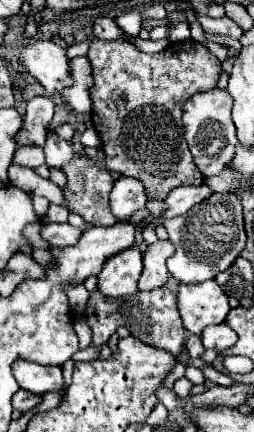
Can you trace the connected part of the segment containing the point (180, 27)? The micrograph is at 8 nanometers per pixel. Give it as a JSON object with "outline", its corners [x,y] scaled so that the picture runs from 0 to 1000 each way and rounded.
{"outline":[[[681,49],[665,95],[713,100],[713,95],[736,95],[736,90],[744,90],[744,53],[736,49]]]}

